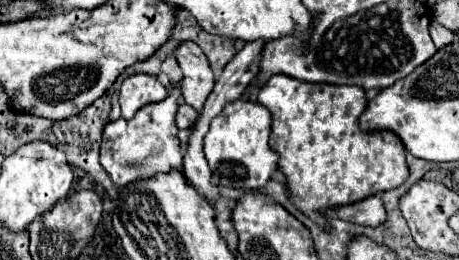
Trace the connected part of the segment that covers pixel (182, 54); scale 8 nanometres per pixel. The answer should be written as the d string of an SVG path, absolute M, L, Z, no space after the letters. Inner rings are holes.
M184 41L176 47L174 57L184 73L180 85L184 93L184 101L194 109L202 111L202 105L214 87L214 75L206 55L194 41Z

